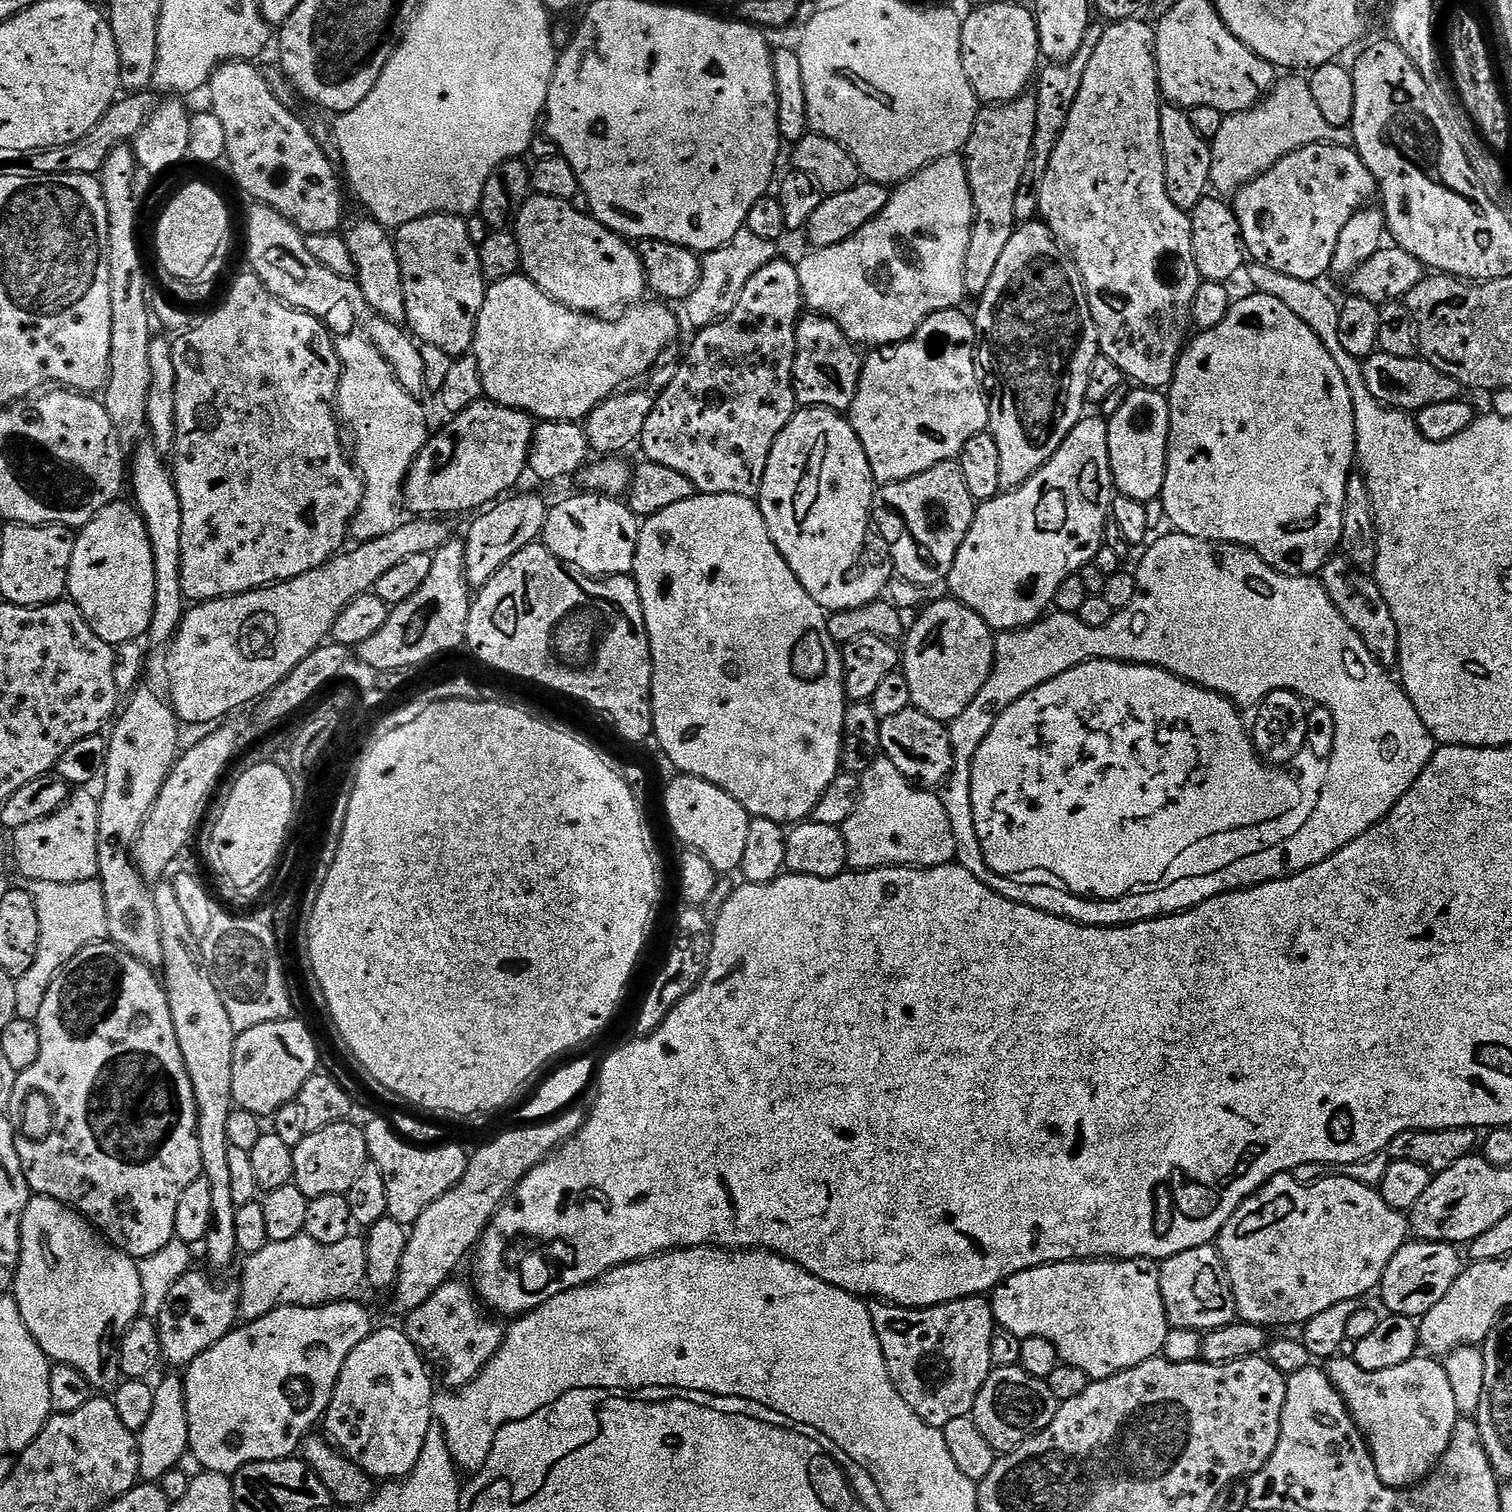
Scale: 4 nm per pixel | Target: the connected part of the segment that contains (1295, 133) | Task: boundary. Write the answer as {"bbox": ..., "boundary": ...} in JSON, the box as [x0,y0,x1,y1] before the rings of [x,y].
{"bbox":[1210,74,1356,197],"boundary":[[[1300,74],[1285,76],[1288,76],[1285,80],[1284,77],[1277,79],[1276,87],[1250,110],[1225,115],[1218,134],[1210,141],[1212,146],[1210,185],[1221,197],[1235,197],[1236,193],[1246,187],[1250,181],[1271,170],[1282,158],[1286,158],[1299,148],[1305,148],[1311,144],[1333,144],[1343,148],[1355,148],[1356,143],[1351,127],[1335,128],[1326,122],[1326,118],[1318,110],[1318,105],[1314,103],[1314,94],[1310,94],[1307,79]]]}

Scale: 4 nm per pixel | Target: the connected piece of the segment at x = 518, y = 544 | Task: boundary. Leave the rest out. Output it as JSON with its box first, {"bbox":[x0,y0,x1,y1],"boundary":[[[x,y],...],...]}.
{"bbox":[464,492,549,590],"boundary":[[[519,492],[509,494],[485,507],[475,517],[477,520],[469,526],[464,546],[469,589],[479,590],[486,586],[486,582],[490,582],[490,578],[494,578],[494,574],[498,574],[498,570],[502,570],[502,566],[506,566],[506,562],[510,562],[510,558],[518,554],[518,550],[541,539],[549,505],[544,504],[543,498],[532,492]]]}

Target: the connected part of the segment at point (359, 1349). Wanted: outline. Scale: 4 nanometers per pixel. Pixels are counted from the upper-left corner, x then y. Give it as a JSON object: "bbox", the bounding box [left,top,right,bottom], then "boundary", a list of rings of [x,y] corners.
{"bbox":[322,1327,434,1482],"boundary":[[[377,1327],[350,1350],[350,1358],[346,1358],[342,1374],[338,1374],[330,1406],[322,1421],[327,1439],[376,1482],[399,1482],[412,1473],[414,1466],[418,1466],[422,1446],[426,1446],[426,1434],[432,1425],[434,1391],[428,1377],[429,1365],[410,1342],[407,1332],[396,1328]]]}

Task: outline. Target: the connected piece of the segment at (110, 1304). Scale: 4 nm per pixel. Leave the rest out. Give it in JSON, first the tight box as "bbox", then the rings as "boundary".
{"bbox":[14,1195,142,1390],"boundary":[[[33,1195],[29,1199],[20,1227],[20,1265],[14,1299],[26,1330],[30,1330],[49,1361],[74,1366],[96,1390],[112,1390],[121,1383],[120,1340],[142,1312],[140,1265],[108,1243],[75,1208],[49,1196]]]}

